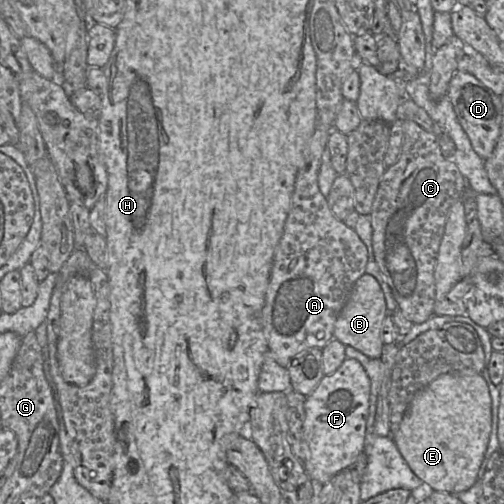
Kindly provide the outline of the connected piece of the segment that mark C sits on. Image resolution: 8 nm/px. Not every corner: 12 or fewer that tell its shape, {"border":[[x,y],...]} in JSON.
{"border":[[400,120],[370,213],[372,249],[413,324],[466,179],[436,134]]}

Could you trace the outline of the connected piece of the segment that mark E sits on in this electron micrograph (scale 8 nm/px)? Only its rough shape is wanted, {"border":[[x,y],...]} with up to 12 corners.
{"border":[[443,374],[393,440],[435,492],[469,490],[492,431],[481,374]]}

